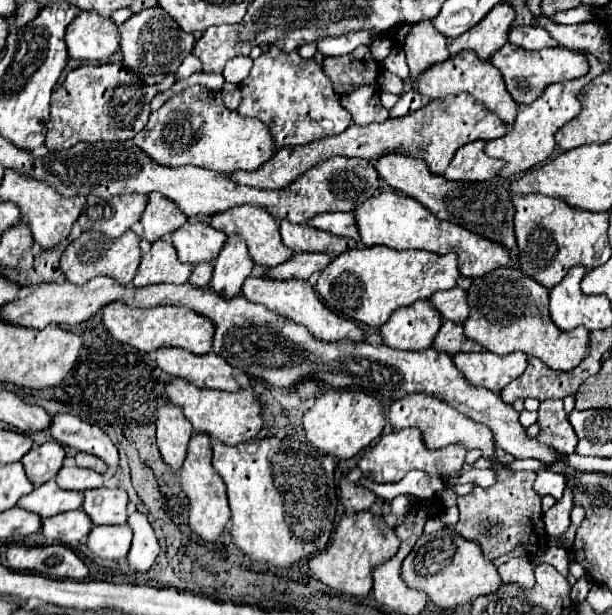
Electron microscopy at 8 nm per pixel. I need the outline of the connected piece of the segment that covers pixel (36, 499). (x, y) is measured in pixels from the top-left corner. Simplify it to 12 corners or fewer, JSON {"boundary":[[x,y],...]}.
{"boundary":[[54,480],[18,500],[20,508],[48,518],[82,508],[84,494]]}

